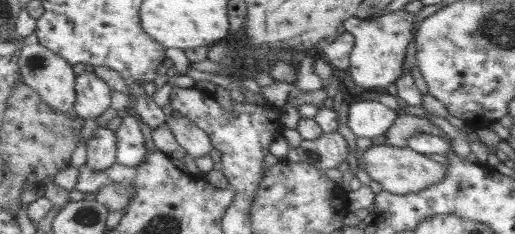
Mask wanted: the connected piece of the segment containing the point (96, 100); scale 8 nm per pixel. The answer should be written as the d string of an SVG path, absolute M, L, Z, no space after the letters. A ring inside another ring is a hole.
M94 72L76 75L75 94L74 111L81 118L96 119L111 107L112 91Z

